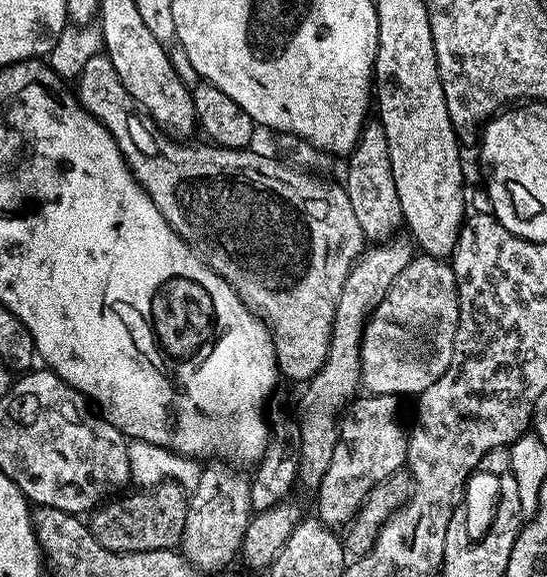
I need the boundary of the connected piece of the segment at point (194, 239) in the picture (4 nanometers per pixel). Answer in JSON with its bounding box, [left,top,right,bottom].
[78,52,366,383]

